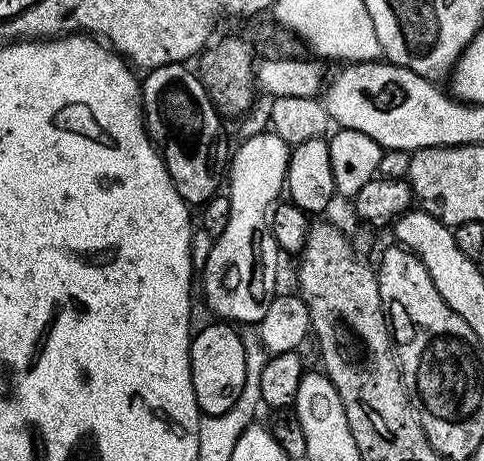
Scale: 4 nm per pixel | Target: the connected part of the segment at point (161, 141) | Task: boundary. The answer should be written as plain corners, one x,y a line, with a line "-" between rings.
183,63
162,65
150,70
142,78
143,123
147,126
152,143
162,155
181,199
188,206
202,207
211,197
216,196
218,189
215,188
221,185
219,164
225,161
224,118
212,103
202,81
187,68

